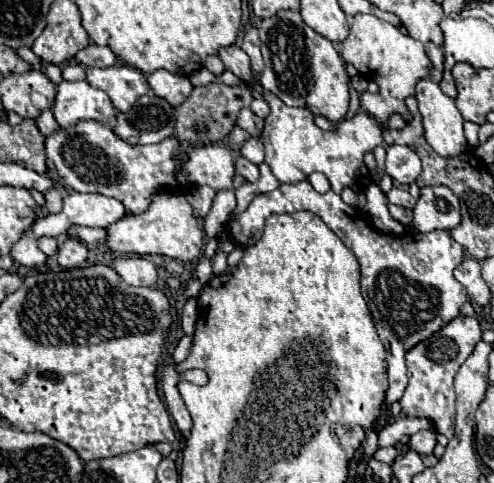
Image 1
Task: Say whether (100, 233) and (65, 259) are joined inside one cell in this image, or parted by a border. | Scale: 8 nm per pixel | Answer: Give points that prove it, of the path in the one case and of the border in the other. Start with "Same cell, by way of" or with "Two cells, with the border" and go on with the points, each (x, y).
Two cells, with the border (67, 235), (73, 236), (74, 238), (78, 238), (78, 240), (81, 240), (83, 243), (85, 243), (85, 245), (90, 246)

